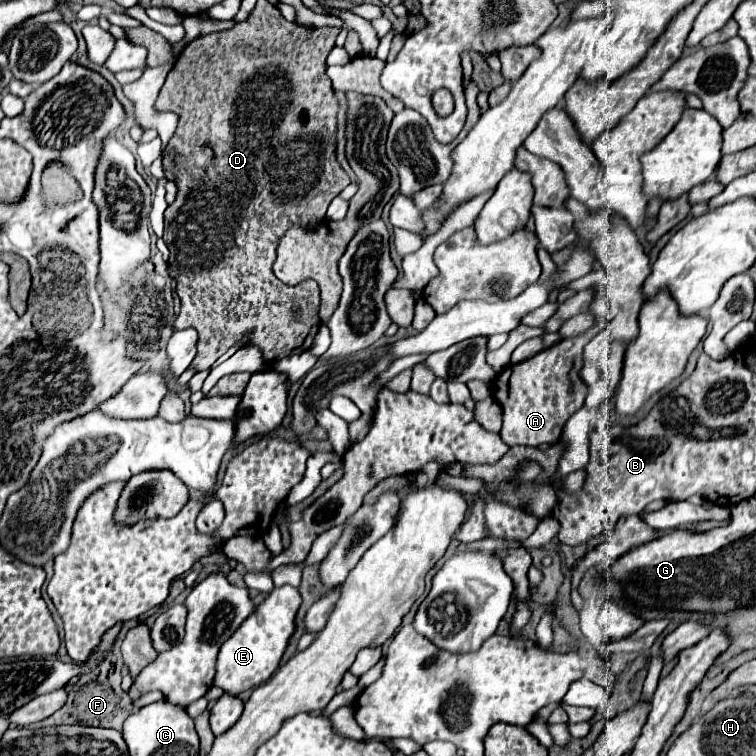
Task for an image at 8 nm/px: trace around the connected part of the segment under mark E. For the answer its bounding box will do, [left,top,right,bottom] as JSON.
[213,586,301,694]

